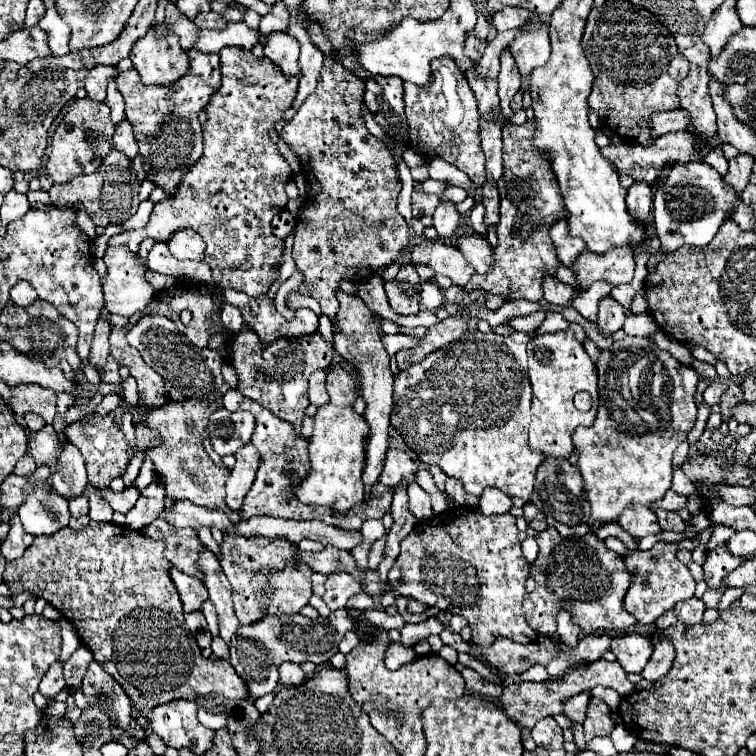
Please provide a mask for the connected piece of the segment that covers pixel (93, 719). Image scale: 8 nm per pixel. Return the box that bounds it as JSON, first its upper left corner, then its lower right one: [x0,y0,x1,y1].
[73,661,131,749]

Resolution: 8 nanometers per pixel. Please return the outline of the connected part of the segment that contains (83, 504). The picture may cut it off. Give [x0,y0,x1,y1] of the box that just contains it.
[67,497,89,517]

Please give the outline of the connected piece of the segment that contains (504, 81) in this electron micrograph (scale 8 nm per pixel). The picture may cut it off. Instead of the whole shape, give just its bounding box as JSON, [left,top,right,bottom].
[499,49,521,119]

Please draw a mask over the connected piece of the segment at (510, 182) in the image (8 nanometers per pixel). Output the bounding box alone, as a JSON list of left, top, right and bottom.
[470,121,567,301]

